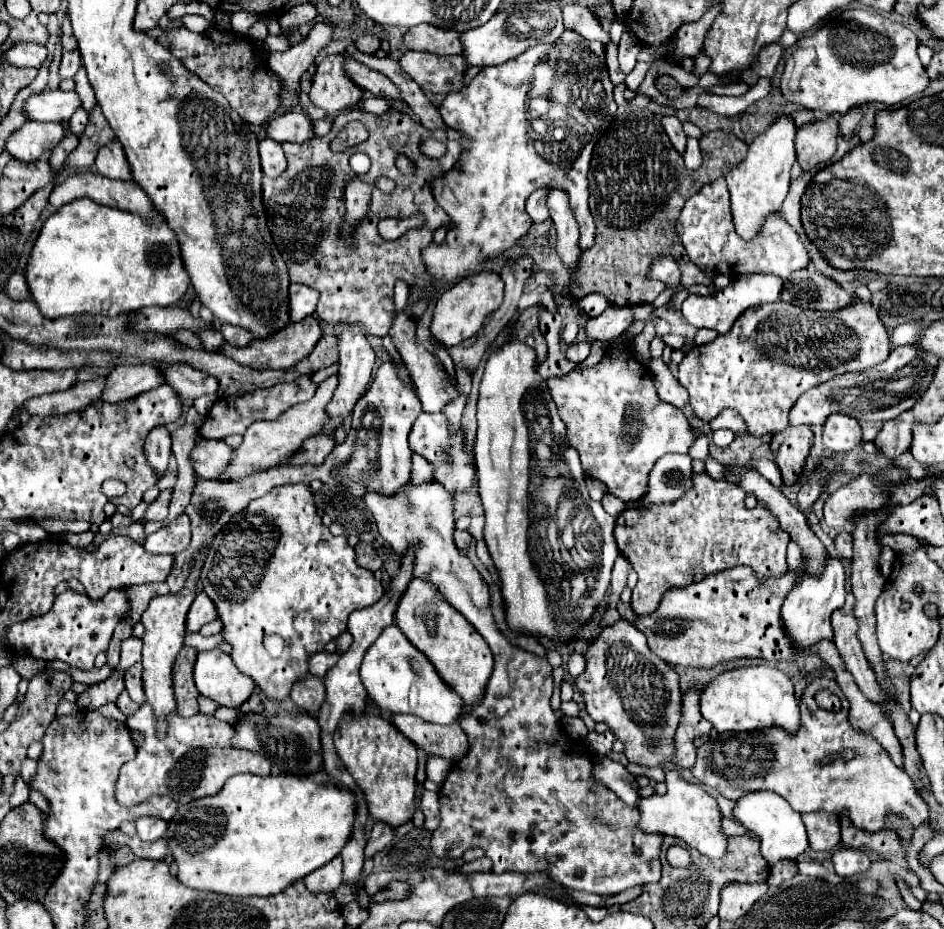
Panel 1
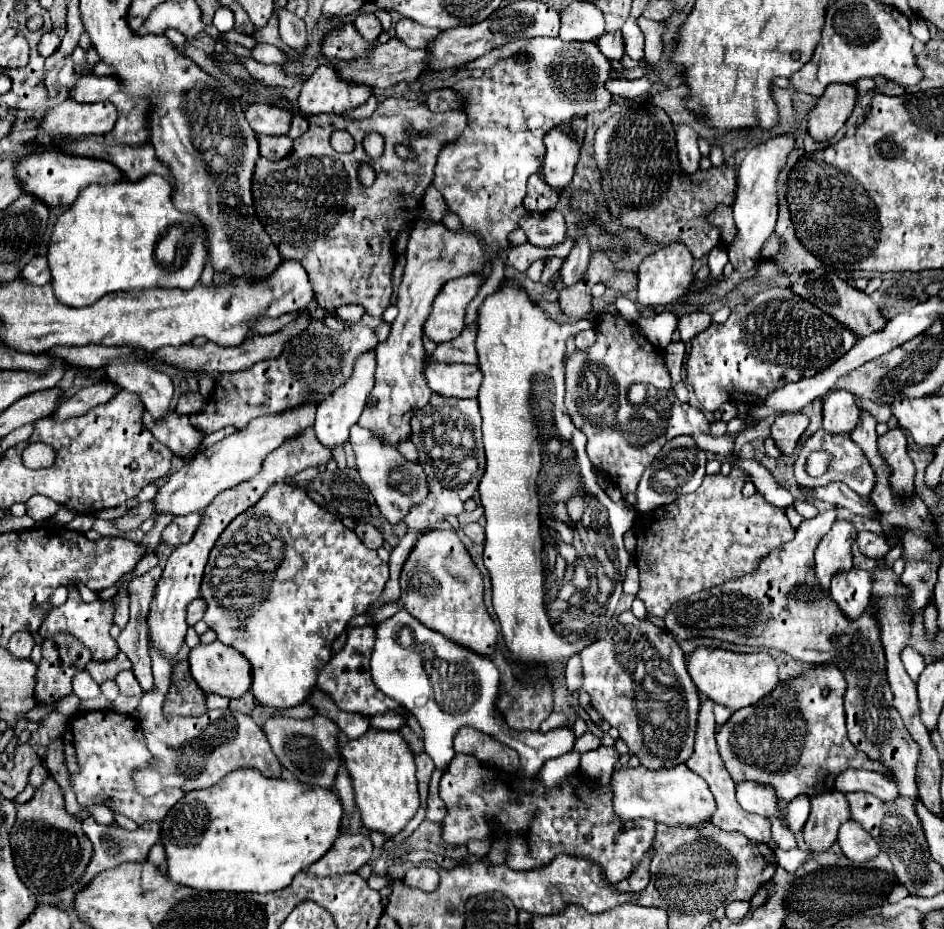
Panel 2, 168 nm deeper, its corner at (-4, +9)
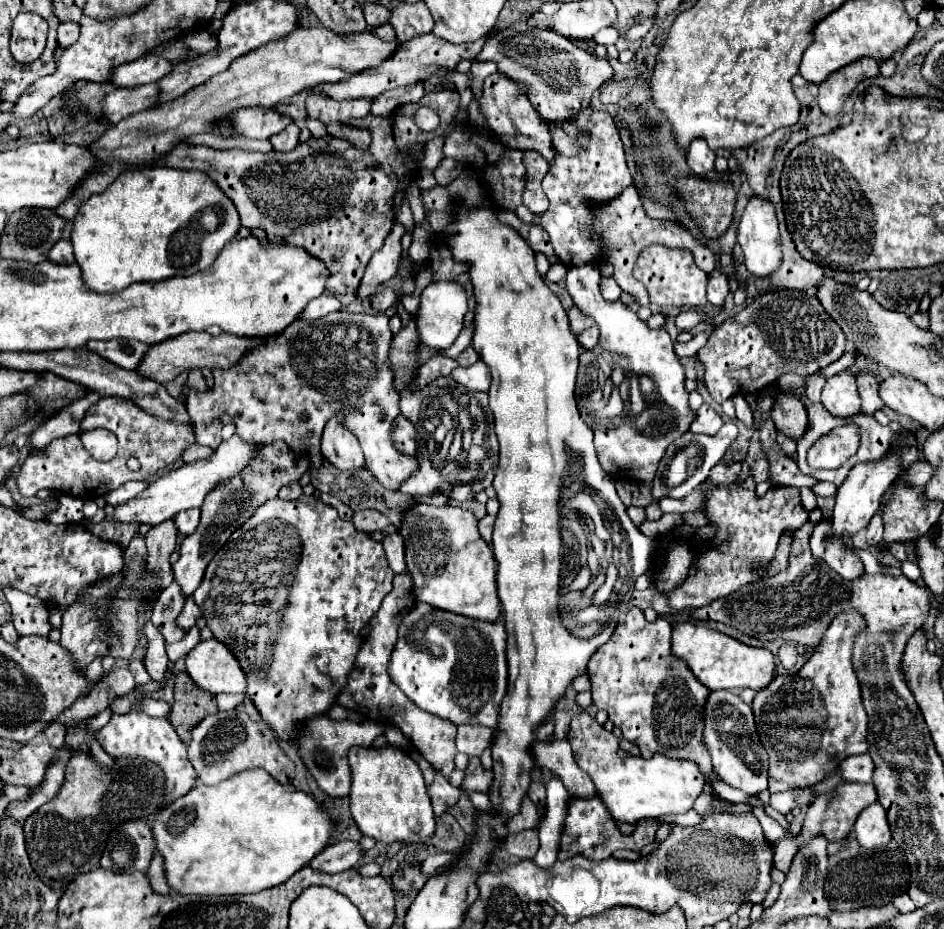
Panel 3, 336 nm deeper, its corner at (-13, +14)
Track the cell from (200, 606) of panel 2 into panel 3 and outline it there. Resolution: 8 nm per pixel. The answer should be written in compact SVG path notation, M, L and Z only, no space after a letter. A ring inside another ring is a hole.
M188 597L188 599L186 599L186 605L184 605L180 617L176 617L176 621L180 623L180 629L188 631L190 627L194 627L194 623L196 623L196 619L198 619L200 615L202 615L202 613L200 613L200 607L196 607L196 603L192 601L192 597Z

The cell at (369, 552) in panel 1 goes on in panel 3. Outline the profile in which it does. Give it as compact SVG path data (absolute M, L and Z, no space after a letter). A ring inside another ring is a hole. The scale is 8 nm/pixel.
M366 509L366 511L360 511L354 515L354 523L356 523L356 529L360 531L380 531L380 529L386 529L390 525L388 517L374 511L374 509Z

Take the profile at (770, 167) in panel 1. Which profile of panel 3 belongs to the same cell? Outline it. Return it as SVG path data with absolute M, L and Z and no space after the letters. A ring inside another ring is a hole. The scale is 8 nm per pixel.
M760 197L750 199L750 203L746 205L746 211L740 219L738 225L738 243L744 251L746 257L746 267L754 277L770 277L770 273L774 273L780 267L780 233L778 233L778 221L776 221L776 213L772 203L762 201Z

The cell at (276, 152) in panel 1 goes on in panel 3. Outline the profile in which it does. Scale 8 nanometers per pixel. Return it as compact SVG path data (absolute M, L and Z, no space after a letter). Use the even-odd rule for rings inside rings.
M290 123L284 131L280 131L278 135L272 135L270 141L276 151L292 151L298 145L298 135L300 135L300 127Z

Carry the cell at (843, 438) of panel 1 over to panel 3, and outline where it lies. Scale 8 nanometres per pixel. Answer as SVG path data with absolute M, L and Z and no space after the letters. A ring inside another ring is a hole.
M836 373L836 377L828 377L822 389L822 405L838 417L850 417L860 413L856 377L852 373Z

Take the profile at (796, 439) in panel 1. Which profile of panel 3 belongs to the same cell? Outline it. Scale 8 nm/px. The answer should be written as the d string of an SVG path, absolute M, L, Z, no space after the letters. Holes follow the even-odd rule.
M790 393L788 397L780 397L780 401L776 401L770 415L776 423L776 429L780 429L784 435L792 439L800 439L808 427L806 407L796 395L790 395Z

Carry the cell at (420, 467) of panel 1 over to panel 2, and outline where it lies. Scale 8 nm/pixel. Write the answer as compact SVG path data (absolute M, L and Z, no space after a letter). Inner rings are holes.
M405 440L405 442L401 442L401 444L397 446L397 450L403 454L403 458L407 458L407 460L411 460L411 462L419 462L417 448L415 448L415 444L413 444L411 440Z

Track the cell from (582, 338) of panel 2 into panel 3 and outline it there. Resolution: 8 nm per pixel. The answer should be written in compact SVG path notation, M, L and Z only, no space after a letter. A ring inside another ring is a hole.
M594 325L594 327L590 327L588 331L580 333L578 343L580 343L584 349L592 349L592 347L598 343L598 327Z

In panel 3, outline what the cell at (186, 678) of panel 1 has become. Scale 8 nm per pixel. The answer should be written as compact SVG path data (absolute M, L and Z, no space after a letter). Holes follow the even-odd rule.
M186 671L176 673L174 677L174 705L170 713L170 723L174 725L180 739L188 745L190 731L204 717L218 713L216 697L198 689Z

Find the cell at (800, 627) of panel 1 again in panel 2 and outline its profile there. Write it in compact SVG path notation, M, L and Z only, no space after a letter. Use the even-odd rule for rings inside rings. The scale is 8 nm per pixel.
M837 520L831 532L819 542L815 550L815 578L819 578L819 586L823 586L825 594L829 594L829 584L835 574L853 568L851 544L855 536L857 530L853 524Z

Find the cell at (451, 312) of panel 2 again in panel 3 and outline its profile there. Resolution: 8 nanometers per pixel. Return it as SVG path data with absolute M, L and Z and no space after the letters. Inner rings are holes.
M434 281L430 283L422 295L420 295L420 307L416 311L416 327L418 327L418 335L420 341L432 349L448 349L458 333L464 327L464 315L466 315L468 307L466 307L466 293L460 285L452 283L452 281Z

